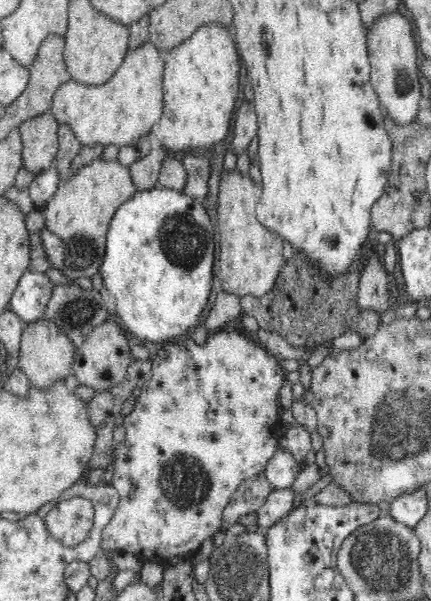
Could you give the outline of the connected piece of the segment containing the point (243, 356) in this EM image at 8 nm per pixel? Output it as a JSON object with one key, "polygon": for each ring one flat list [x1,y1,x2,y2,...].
{"polygon":[[233,326,233,330,215,332,207,339,205,345,195,345,193,340,189,340,189,349,185,355,185,345,173,344,166,341,167,345,159,346,159,351,155,358,151,358,152,377,142,387,139,397,136,399,135,407,131,413,124,417,125,439,120,444,114,444,114,460,112,484,117,490,119,505,113,513,112,520,104,527,101,536,100,554,105,551,115,551,133,553,141,561,155,561,163,563,173,559,173,557,190,556,198,549,207,537,217,533,223,517,223,509,226,507,240,484,247,478,251,478,259,473,264,473,269,459,273,457,277,449,281,436,279,414,279,392,284,384,284,379,288,375,286,370,280,365,277,357,269,355,261,345,257,346,253,341,246,339,239,330]]}

